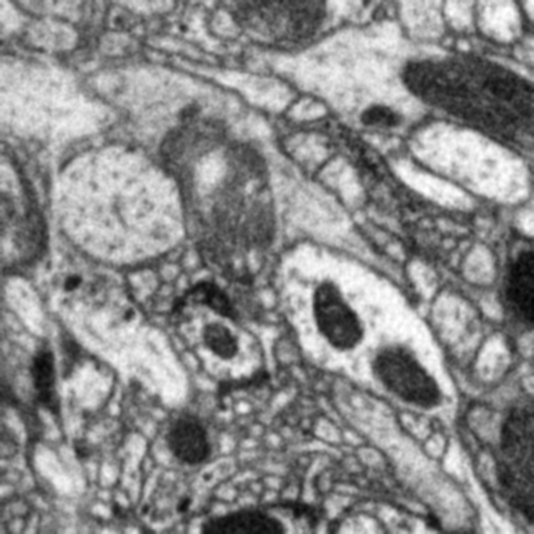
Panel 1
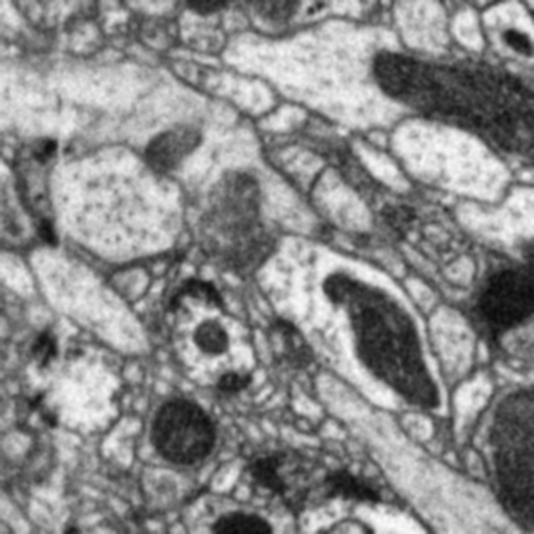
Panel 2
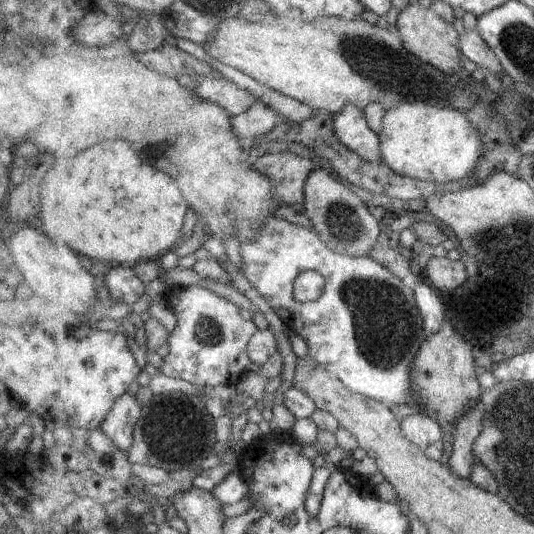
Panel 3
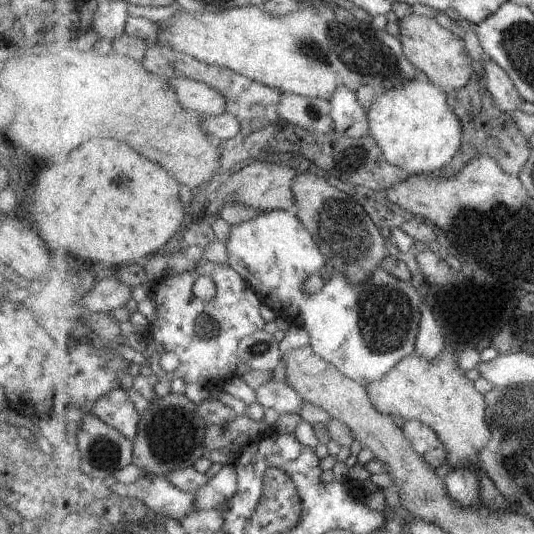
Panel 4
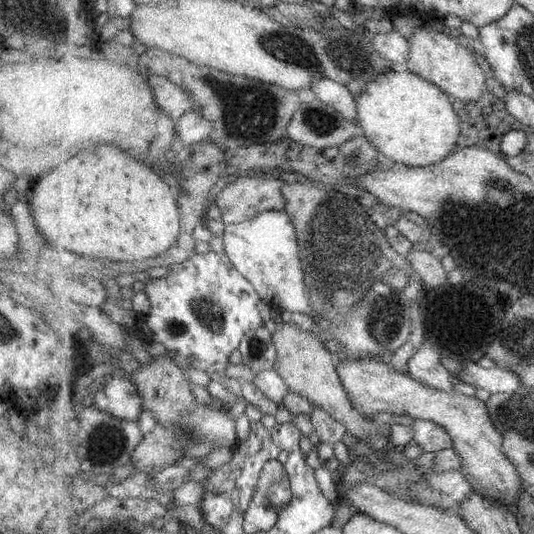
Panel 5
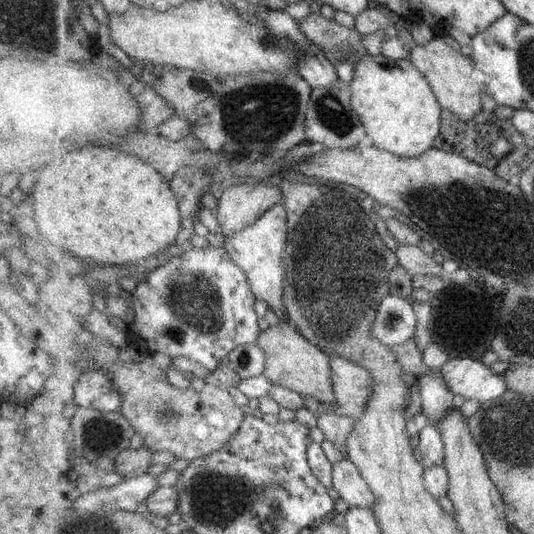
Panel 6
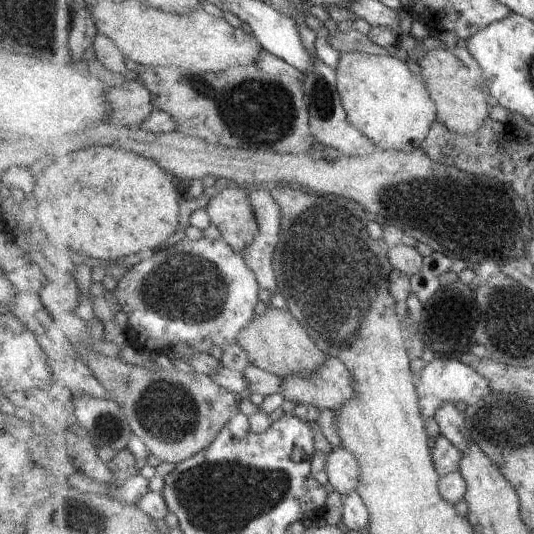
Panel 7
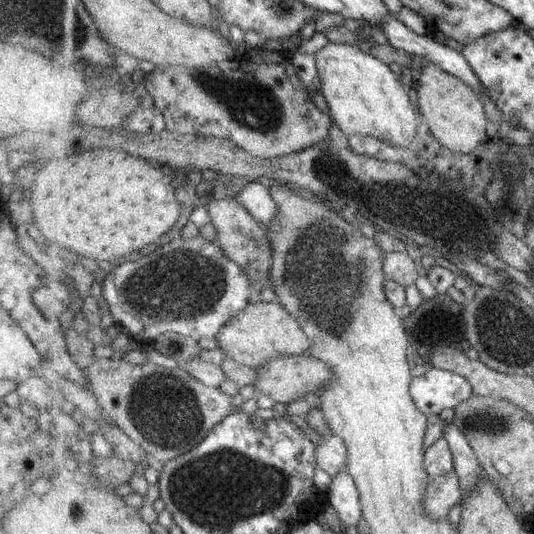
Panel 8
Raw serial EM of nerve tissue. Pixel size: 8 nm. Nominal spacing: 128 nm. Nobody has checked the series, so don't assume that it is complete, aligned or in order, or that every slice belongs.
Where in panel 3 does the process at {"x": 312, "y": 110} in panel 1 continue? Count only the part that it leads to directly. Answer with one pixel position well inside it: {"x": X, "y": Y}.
{"x": 261, "y": 120}

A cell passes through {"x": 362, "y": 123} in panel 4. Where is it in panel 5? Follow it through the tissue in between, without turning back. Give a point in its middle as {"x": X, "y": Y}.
{"x": 335, "y": 94}

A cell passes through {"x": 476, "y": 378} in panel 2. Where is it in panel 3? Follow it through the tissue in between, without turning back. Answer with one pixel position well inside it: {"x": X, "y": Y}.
{"x": 464, "y": 460}

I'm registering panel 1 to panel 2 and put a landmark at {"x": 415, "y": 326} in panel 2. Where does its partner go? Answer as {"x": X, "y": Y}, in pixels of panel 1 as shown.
{"x": 418, "y": 330}

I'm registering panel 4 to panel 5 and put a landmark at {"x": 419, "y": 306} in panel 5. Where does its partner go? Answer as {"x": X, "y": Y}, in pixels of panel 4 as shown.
{"x": 424, "y": 303}

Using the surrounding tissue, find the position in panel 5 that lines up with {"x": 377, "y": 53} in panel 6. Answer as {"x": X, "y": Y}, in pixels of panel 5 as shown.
{"x": 374, "y": 58}

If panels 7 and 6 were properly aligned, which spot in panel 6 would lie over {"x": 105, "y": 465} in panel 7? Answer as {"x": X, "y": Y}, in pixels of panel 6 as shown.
{"x": 101, "y": 468}

